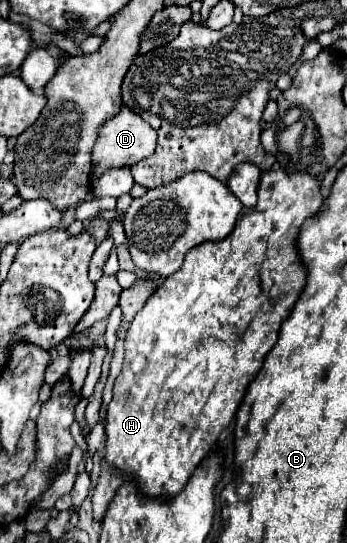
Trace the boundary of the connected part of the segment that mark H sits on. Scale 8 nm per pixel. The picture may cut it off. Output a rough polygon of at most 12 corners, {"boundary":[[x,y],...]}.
{"boundary":[[313,175],[257,205],[137,311],[105,455],[173,497],[305,287]]}

